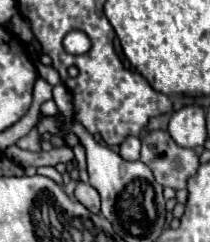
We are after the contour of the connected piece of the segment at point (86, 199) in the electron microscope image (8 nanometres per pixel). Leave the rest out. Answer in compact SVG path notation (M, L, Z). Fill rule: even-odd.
M78 183L76 185L76 191L74 191L74 197L94 215L100 215L100 195L94 187L90 187L88 183Z

